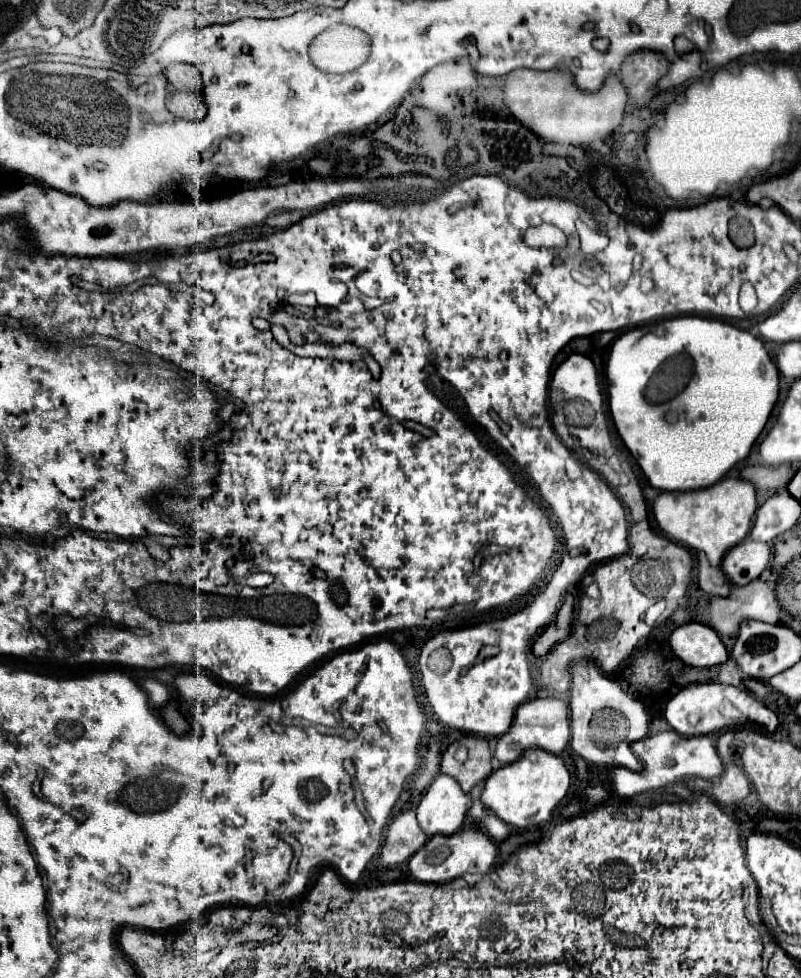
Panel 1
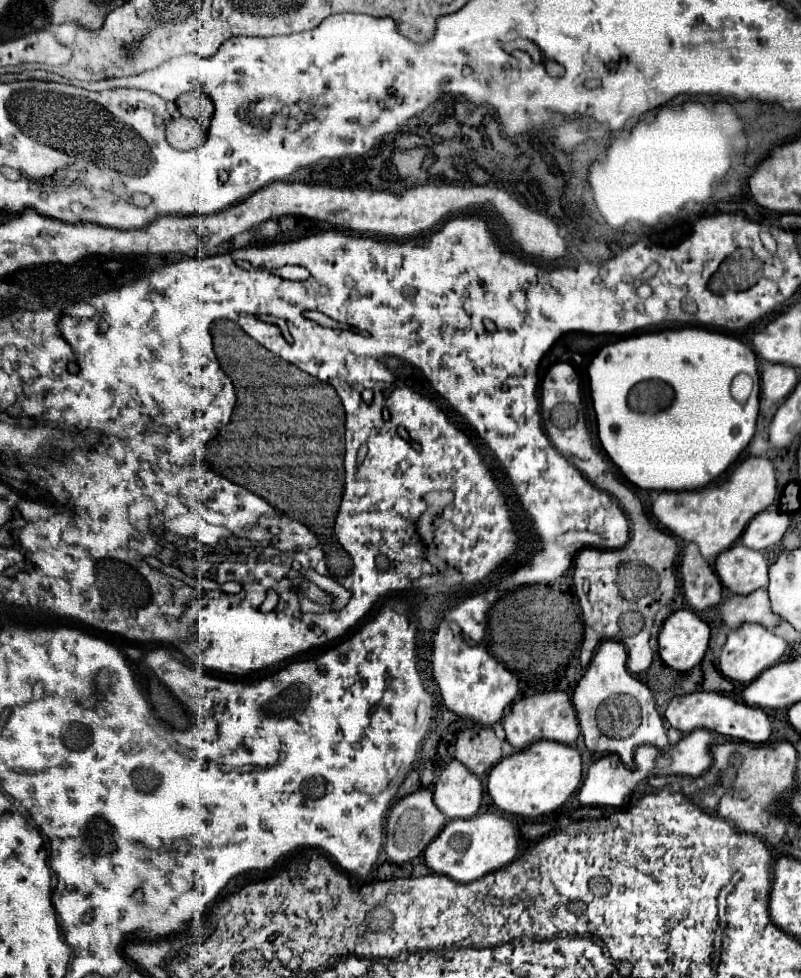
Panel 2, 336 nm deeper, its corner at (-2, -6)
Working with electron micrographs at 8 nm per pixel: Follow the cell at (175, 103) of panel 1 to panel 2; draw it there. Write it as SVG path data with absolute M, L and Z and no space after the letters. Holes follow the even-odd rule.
M176 116L166 126L166 138L168 138L168 144L176 150L196 150L198 146L204 144L206 134L202 132L196 120Z

